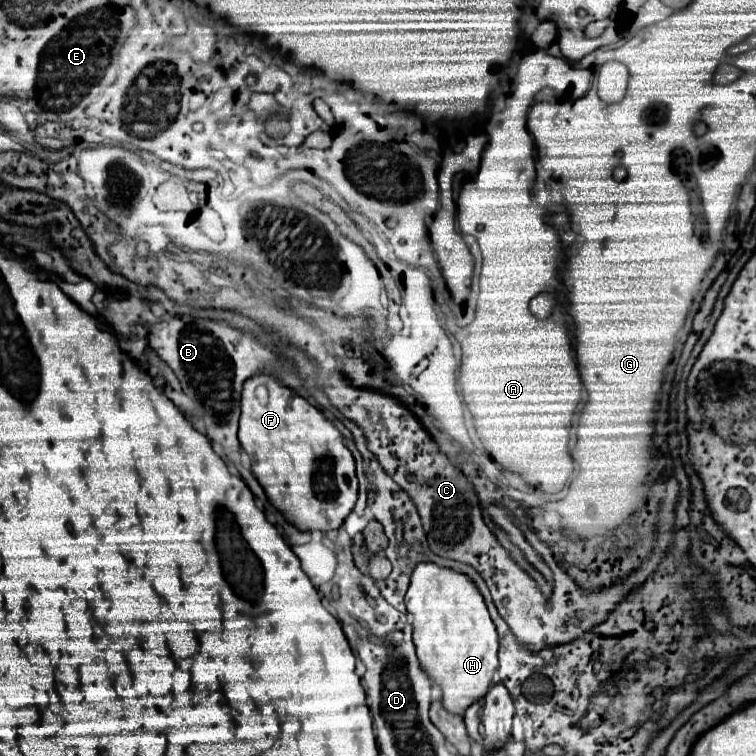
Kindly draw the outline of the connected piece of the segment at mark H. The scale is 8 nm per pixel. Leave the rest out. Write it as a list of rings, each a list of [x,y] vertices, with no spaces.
[[[427,560],[419,562],[411,574],[405,606],[413,614],[413,642],[421,666],[441,686],[443,706],[463,714],[469,704],[487,694],[497,668],[499,638],[479,588],[467,574]]]

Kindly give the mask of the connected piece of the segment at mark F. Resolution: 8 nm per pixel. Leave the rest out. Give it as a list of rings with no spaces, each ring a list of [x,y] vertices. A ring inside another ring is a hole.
[[[267,370],[257,372],[257,376],[251,376],[251,380],[245,380],[245,384],[243,384],[243,392],[241,392],[241,420],[239,420],[239,442],[241,442],[243,450],[249,454],[249,458],[251,458],[251,470],[253,470],[255,478],[259,480],[259,484],[265,488],[267,498],[271,500],[271,504],[273,504],[275,508],[279,508],[279,510],[287,516],[287,520],[289,520],[291,524],[295,524],[299,530],[321,530],[321,532],[337,530],[337,528],[343,524],[343,520],[347,518],[347,514],[351,512],[351,508],[355,506],[357,486],[359,486],[359,484],[357,484],[357,476],[355,476],[355,458],[353,458],[353,454],[349,452],[349,448],[345,446],[341,432],[335,428],[333,422],[329,422],[329,420],[325,418],[325,414],[323,414],[321,410],[317,410],[315,406],[311,406],[303,396],[299,396],[293,388],[285,386],[275,374],[271,374],[271,372],[267,372]],[[257,388],[265,388],[265,390],[267,390],[267,400],[259,400],[259,396],[255,394]]]

